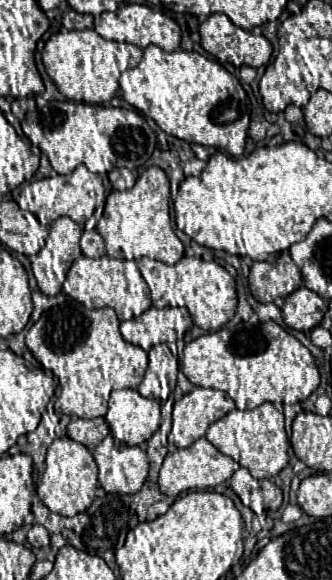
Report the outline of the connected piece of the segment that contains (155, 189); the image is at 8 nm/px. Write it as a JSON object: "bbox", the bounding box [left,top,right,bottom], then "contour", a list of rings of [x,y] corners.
{"bbox":[96,166,184,264],"contour":[[[150,166],[136,180],[132,190],[112,190],[96,228],[106,242],[106,254],[112,258],[126,258],[126,254],[132,252],[134,260],[148,256],[164,264],[176,264],[184,256],[184,244],[178,240],[170,224],[170,182],[158,166]]]}

